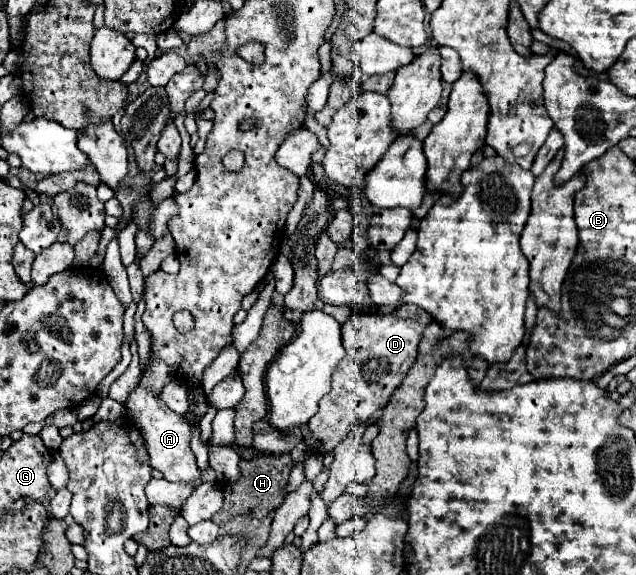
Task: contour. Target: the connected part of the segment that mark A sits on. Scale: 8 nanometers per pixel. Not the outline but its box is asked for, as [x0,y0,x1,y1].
[124,355,200,481]

